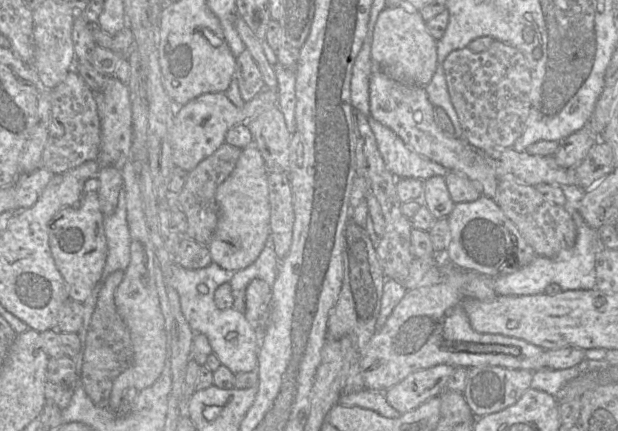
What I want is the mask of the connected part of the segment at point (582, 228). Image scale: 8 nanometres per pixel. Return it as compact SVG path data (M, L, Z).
M563 187L566 203L564 208L571 214L576 226L576 241L572 248L562 250L556 256L547 258L536 255L535 258L523 268L502 276L493 278L493 288L499 296L525 296L545 292L548 285L558 284L562 291L591 290L596 287L595 272L595 239L596 231L591 228L578 212L578 187Z

